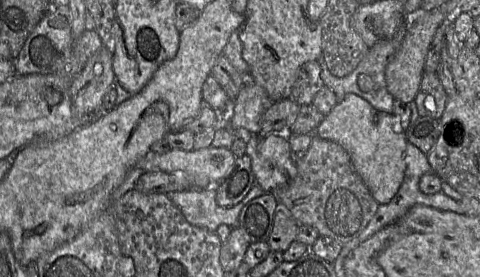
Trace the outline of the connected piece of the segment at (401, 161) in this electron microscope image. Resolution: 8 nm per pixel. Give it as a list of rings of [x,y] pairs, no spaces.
[[[349,93],[325,116],[313,134],[346,150],[354,170],[377,203],[388,204],[394,198],[405,176],[408,142],[395,115],[379,111],[362,97]]]

